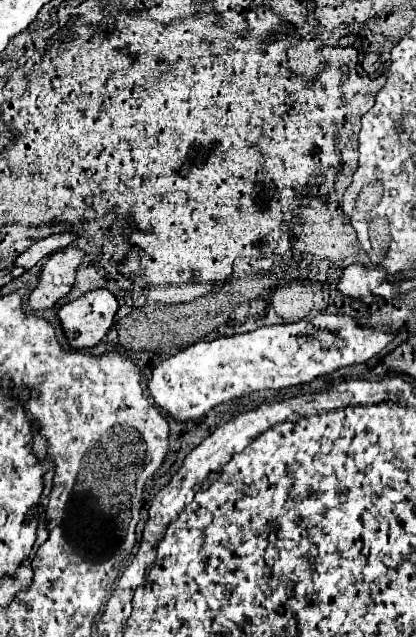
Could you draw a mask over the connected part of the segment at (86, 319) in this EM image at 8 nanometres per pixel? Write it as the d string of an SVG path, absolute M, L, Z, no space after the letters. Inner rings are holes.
M96 289L58 307L56 315L62 321L68 345L74 349L88 349L106 335L116 309L116 297L108 289Z

